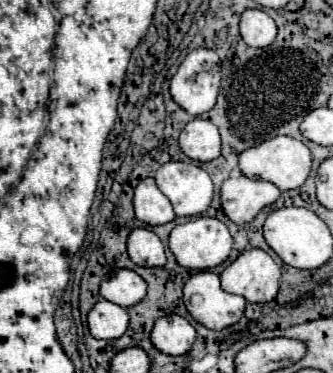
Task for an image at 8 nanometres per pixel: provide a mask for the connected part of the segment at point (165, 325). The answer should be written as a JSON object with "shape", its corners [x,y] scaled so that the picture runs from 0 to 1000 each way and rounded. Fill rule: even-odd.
{"shape":[[[535,842],[474,853],[462,869],[462,885],[456,885],[456,922],[480,944],[517,949],[517,954],[571,944],[583,912],[589,912],[583,874]]]}

